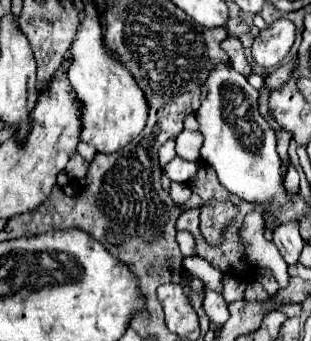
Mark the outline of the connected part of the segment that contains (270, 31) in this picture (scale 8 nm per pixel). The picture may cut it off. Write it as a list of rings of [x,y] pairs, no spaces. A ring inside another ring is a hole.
[[[279,18],[273,26],[261,30],[251,46],[251,54],[257,66],[269,70],[277,66],[291,50],[295,40],[295,26],[287,18]]]

